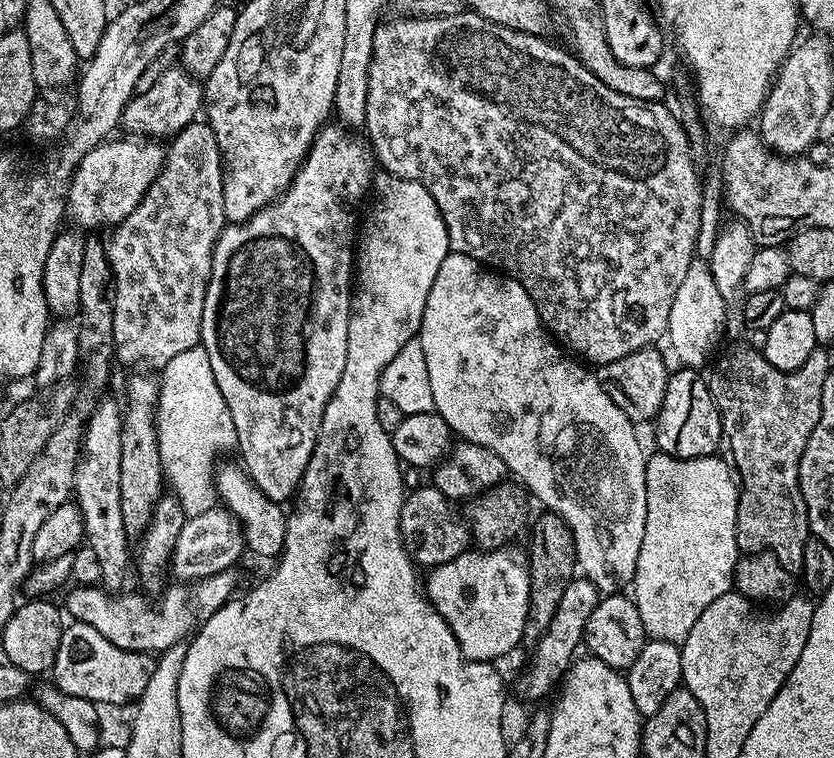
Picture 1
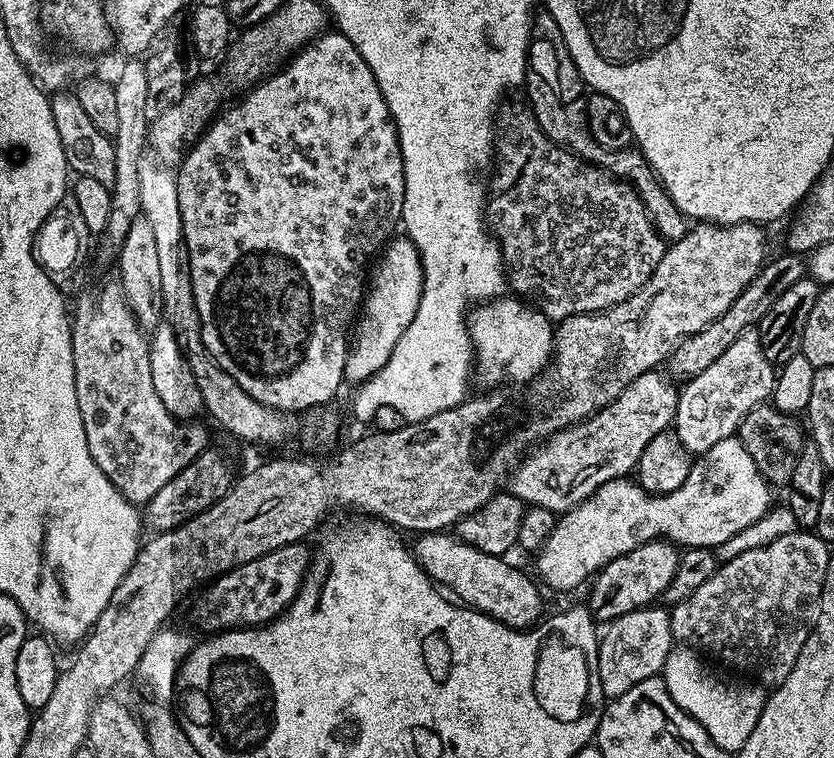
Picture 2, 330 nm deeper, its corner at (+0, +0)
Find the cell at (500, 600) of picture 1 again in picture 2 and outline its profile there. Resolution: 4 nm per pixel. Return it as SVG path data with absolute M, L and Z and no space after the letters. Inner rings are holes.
M736 436L722 438L722 442L710 446L710 450L699 453L693 459L690 474L686 474L686 482L665 496L655 496L632 478L611 480L601 486L590 498L586 498L569 512L563 513L557 519L550 538L544 547L535 553L536 568L540 571L539 579L552 588L561 588L568 592L580 583L591 581L596 573L604 568L614 558L622 554L630 554L640 544L651 540L667 538L681 549L710 548L719 549L734 534L746 530L746 526L754 526L758 518L762 518L773 507L773 485L767 476L761 474L754 458L750 458L750 450L742 446Z

